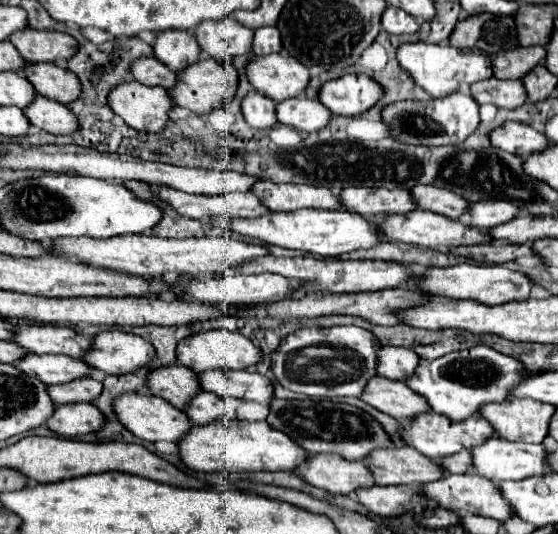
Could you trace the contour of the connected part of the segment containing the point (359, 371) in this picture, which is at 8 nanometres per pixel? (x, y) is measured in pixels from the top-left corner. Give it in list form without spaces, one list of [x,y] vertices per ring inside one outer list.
[[[334,326],[334,328],[300,328],[286,336],[278,350],[270,354],[276,380],[298,394],[318,398],[354,396],[360,398],[368,380],[376,376],[380,340],[366,328]]]

